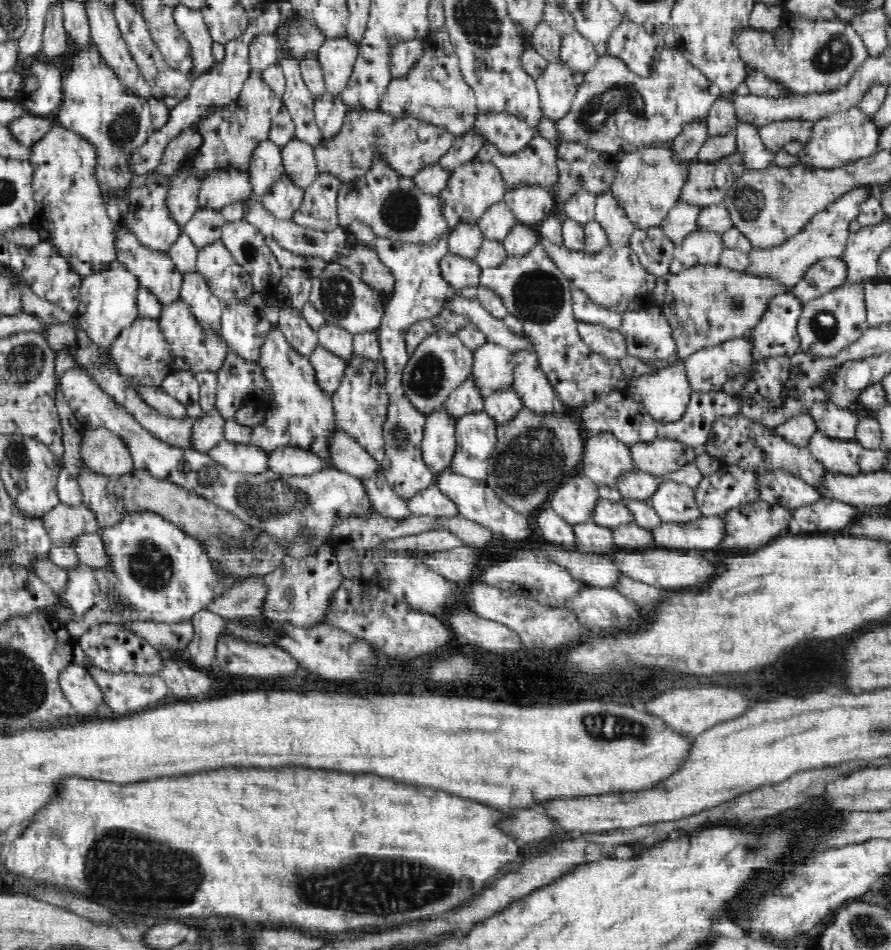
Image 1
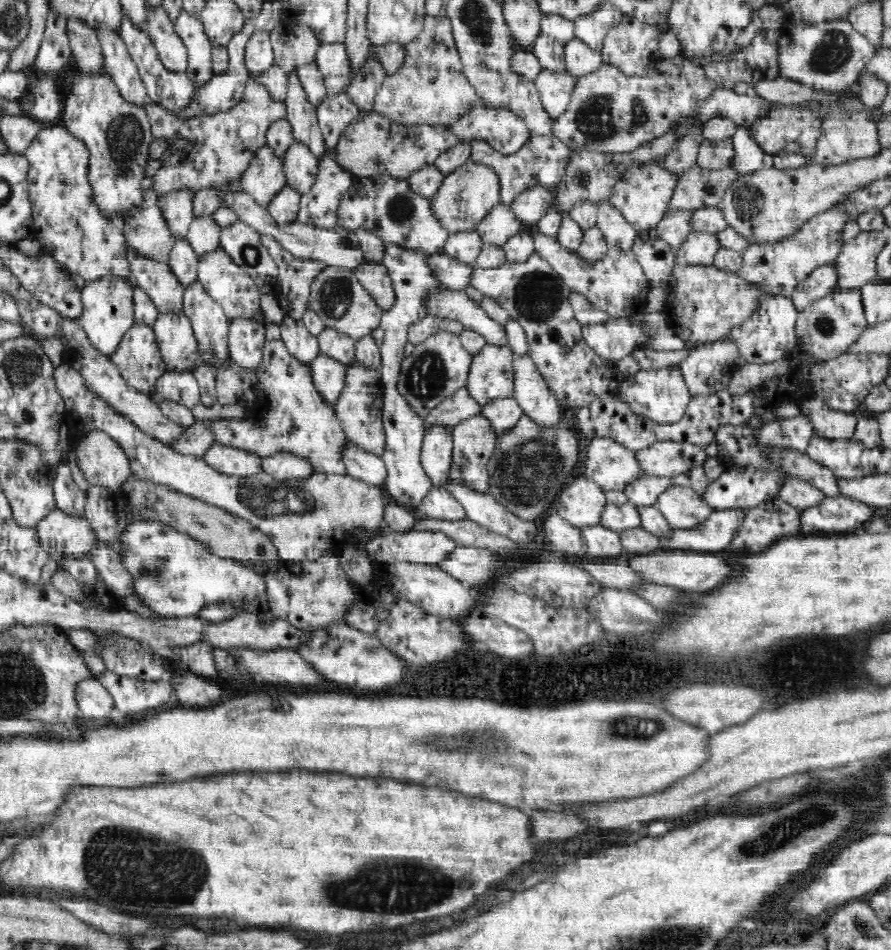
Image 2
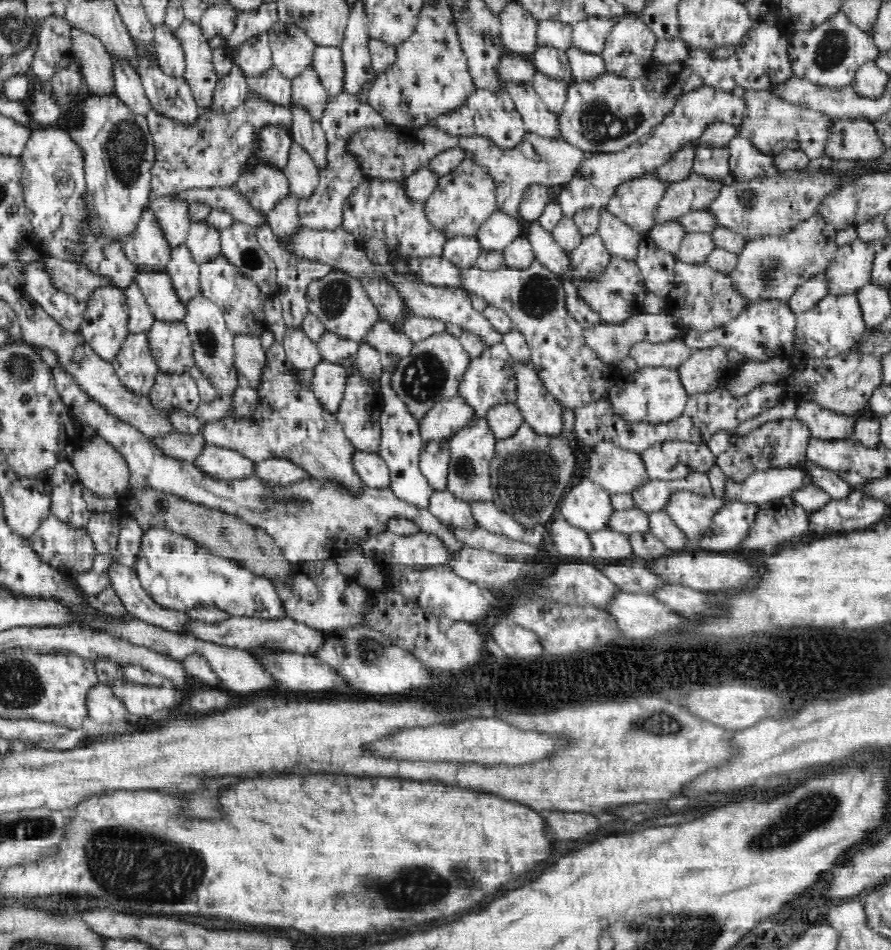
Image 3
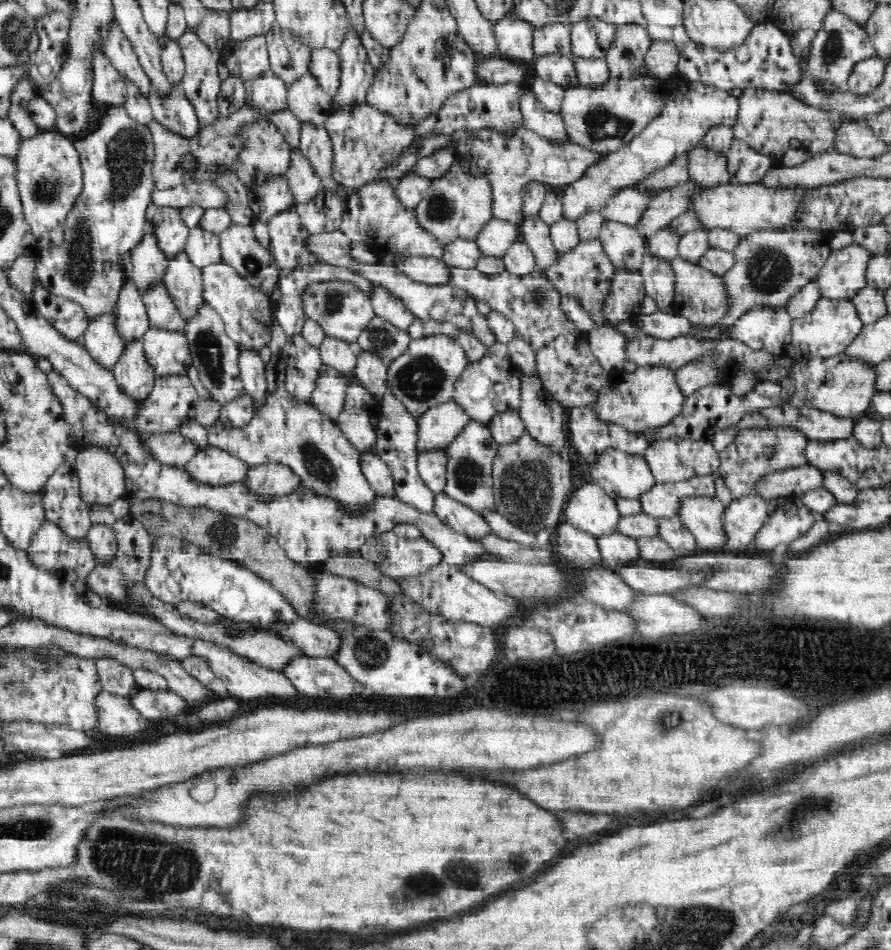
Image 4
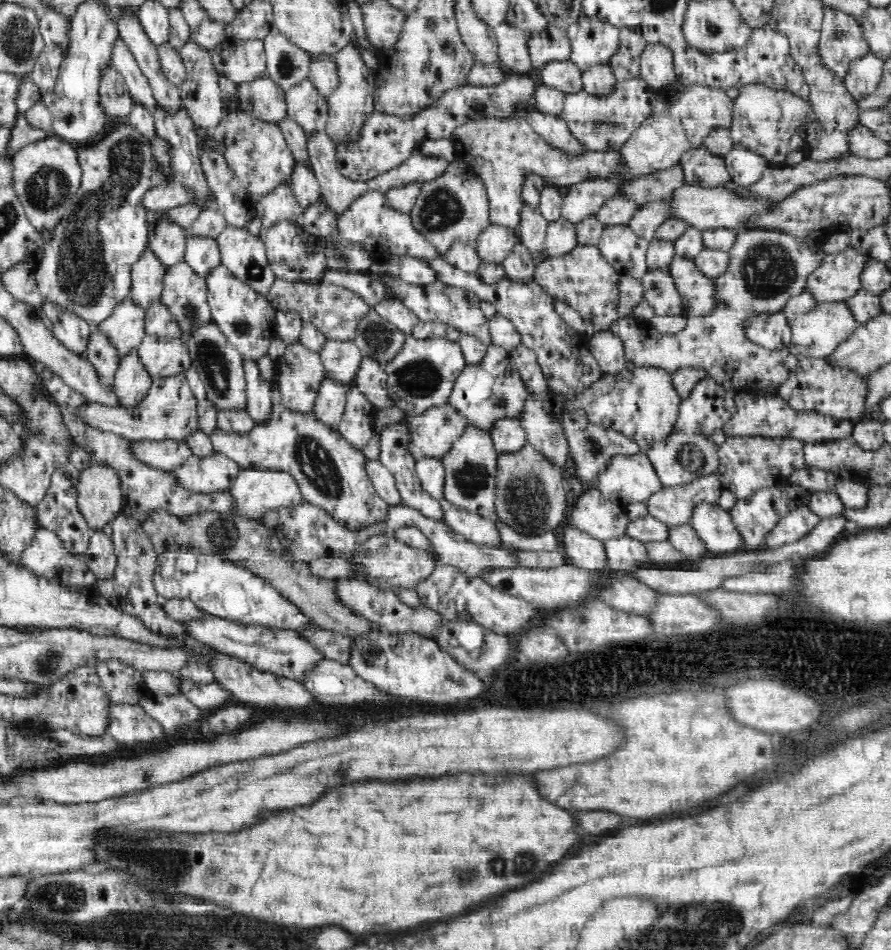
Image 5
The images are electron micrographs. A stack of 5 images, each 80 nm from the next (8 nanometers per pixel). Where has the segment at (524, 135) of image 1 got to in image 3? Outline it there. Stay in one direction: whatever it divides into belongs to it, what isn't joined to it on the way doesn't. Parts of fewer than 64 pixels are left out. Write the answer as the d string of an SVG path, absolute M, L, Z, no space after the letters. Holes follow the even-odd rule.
M476 88L464 97L457 107L433 118L432 125L452 136L484 135L494 139L496 145L502 148L512 148L522 135L526 134L523 118L514 107L514 99L508 89L490 91Z

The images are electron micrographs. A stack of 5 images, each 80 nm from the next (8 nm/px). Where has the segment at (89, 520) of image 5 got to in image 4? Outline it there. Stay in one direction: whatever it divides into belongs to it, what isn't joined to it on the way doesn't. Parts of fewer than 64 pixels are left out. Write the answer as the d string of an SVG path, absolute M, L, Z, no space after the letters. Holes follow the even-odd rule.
M81 447L73 466L78 475L82 502L88 510L92 510L92 508L106 510L108 506L112 506L116 500L120 500L124 495L124 469L106 451L100 450L99 448L85 449Z

